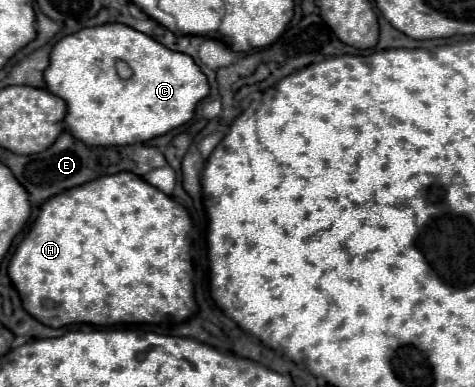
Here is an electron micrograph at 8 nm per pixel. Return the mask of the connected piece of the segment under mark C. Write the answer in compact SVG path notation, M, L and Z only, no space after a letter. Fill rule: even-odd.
M121 23L87 27L61 39L51 51L51 63L45 69L45 83L53 95L61 97L67 103L65 127L71 131L71 135L95 147L131 145L159 137L187 123L193 117L197 103L209 95L207 77L189 55L173 53L145 33L139 33ZM117 59L125 61L133 69L133 75L125 81L119 79L115 71Z

